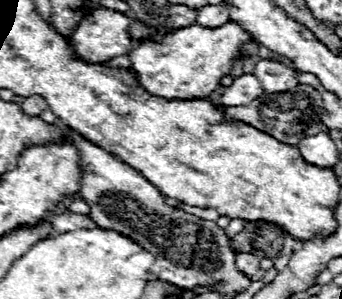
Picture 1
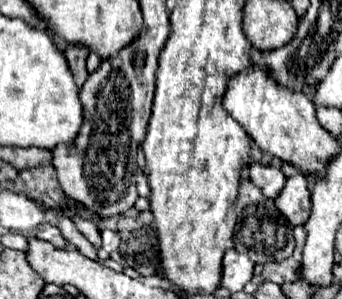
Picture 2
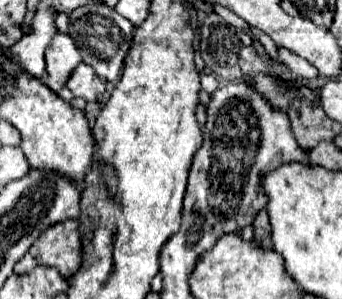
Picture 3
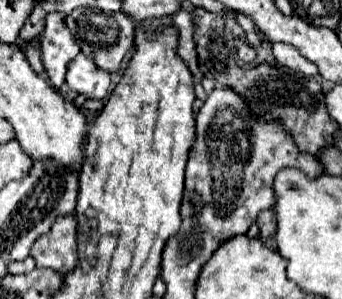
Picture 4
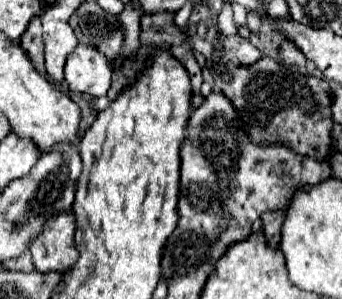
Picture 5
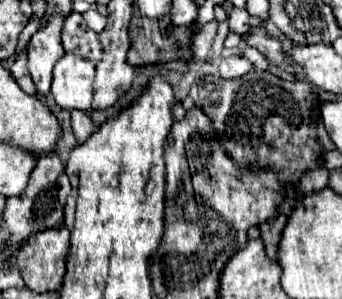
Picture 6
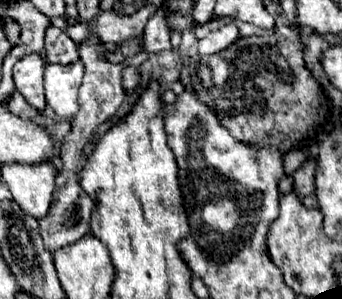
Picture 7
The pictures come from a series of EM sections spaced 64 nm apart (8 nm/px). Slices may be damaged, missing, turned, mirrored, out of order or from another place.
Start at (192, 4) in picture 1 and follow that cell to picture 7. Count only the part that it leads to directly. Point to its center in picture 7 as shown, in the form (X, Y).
(31, 186)

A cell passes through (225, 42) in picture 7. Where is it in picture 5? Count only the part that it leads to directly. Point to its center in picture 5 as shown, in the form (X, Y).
(248, 54)

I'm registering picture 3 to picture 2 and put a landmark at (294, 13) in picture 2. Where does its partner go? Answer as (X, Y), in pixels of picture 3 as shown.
(34, 251)

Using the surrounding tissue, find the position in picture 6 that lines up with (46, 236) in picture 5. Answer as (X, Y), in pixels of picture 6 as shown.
(38, 255)

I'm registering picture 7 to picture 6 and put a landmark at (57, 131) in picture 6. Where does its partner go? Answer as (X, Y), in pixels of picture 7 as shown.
(63, 146)

